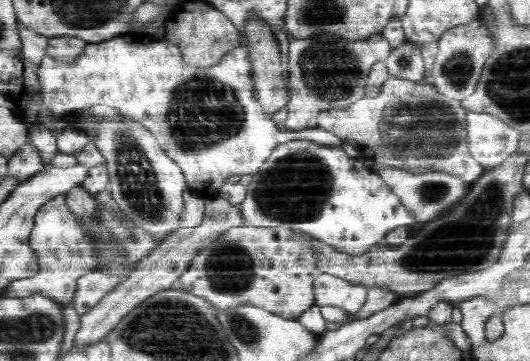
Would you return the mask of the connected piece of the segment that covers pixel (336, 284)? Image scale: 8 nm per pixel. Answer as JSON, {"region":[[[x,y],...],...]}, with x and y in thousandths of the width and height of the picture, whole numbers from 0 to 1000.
{"region":[[[604,756],[591,781],[592,848],[628,848],[657,873],[672,873],[691,842],[698,795],[619,756]]]}

